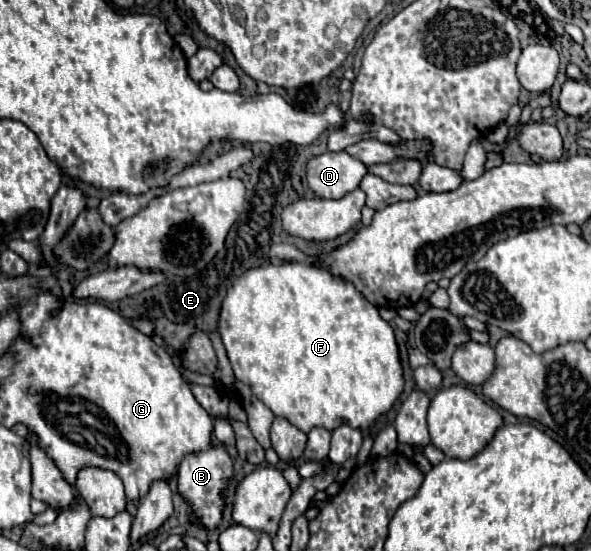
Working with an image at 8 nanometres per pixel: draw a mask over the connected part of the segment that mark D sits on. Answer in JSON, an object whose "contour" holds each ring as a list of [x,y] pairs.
{"contour":[[[325,152],[307,164],[307,184],[317,198],[343,198],[359,186],[365,174],[367,166],[345,152]]]}

